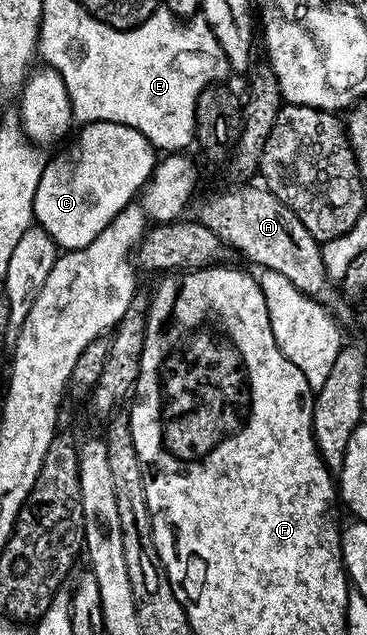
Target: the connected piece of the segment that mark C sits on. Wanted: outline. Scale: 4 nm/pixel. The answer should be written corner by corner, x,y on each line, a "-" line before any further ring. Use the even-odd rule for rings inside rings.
88,122
81,129
78,146
47,161
36,188
33,221
63,251
92,244
107,224
135,201
156,165
156,148
136,128
115,122

